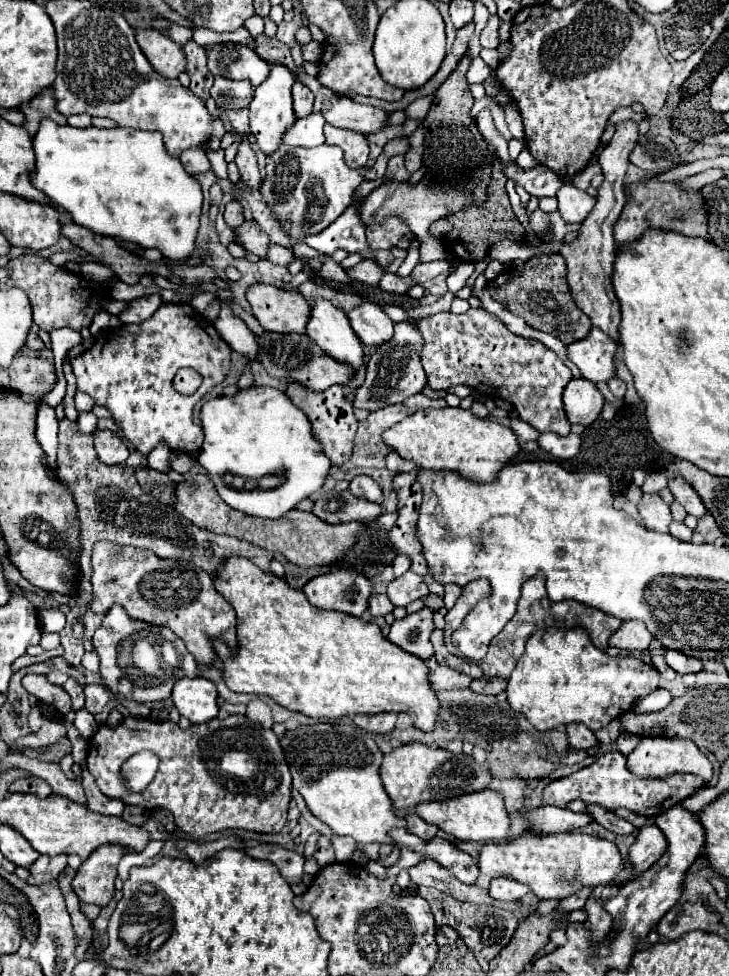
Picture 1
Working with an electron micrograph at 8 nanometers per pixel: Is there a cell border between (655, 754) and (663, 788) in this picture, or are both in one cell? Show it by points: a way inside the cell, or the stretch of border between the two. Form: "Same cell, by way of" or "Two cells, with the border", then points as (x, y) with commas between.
Two cells, with the border (626, 756), (627, 769), (634, 777), (658, 780), (667, 779), (677, 774), (690, 774), (702, 778), (703, 786)

